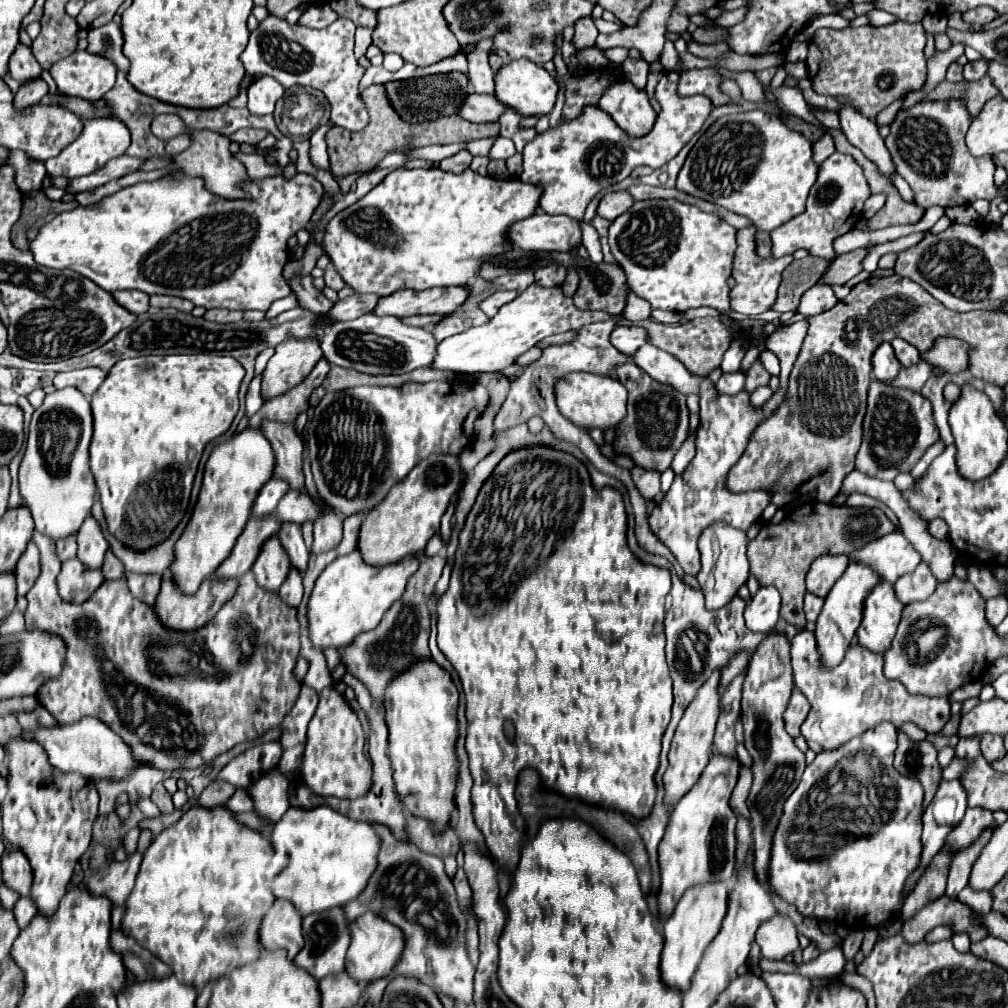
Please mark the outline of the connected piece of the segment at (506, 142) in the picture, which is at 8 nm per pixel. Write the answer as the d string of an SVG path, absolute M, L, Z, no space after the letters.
M497 137L488 155L489 159L509 159L511 155L515 155L515 145L511 139Z

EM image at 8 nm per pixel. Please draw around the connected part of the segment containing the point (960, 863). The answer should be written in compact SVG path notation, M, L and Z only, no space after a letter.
M983 833L981 839L969 847L969 851L965 849L957 857L953 857L953 863L949 867L949 879L947 879L945 895L957 897L959 891L967 885L967 879L969 879L969 873L971 873L971 865L979 857L979 851L989 841L989 837L991 837L991 833Z

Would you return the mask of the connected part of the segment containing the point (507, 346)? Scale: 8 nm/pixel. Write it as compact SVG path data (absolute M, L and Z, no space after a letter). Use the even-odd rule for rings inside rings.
M537 283L529 285L513 301L505 303L499 313L481 327L471 327L459 335L447 337L437 345L437 357L433 361L435 369L445 369L453 373L477 373L477 371L501 371L513 365L513 361L529 351L543 337L571 331L595 321L609 319L605 311L581 311L573 305L571 297L565 297L561 287L541 287Z

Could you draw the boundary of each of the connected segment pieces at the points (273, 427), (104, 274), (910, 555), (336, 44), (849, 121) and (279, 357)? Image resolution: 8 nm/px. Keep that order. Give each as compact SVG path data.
M263 421L261 423L263 435L273 445L277 465L275 477L289 481L291 489L303 491L303 471L301 471L301 455L303 455L303 441L295 431L295 425L281 425L279 421Z
M297 173L293 179L285 179L283 175L279 177L267 177L261 181L251 181L249 185L245 185L245 191L249 195L253 195L253 201L229 201L223 197L217 197L213 193L209 193L203 185L203 179L189 179L189 177L181 177L181 179L157 179L157 181L149 181L149 183L135 183L131 187L125 187L105 199L101 199L95 205L87 205L87 207L77 207L73 211L67 213L59 213L55 219L51 219L49 223L45 223L37 237L33 241L29 241L29 251L33 253L33 259L37 261L37 265L43 267L51 267L51 269L71 269L77 271L79 275L91 279L93 283L97 283L101 289L113 293L119 289L139 289L143 293L149 295L175 295L181 299L189 299L193 305L201 305L205 309L215 309L215 307L223 307L223 309L235 309L235 311L249 311L249 309L257 309L257 311L267 311L269 305L277 299L283 299L291 293L285 277L283 277L283 267L287 263L287 239L291 235L295 235L299 229L305 229L313 211L317 209L317 205L321 203L321 183L315 181L311 175L305 173Z
M893 531L877 541L871 541L849 557L851 561L867 563L881 575L881 579L889 583L895 583L899 577L913 573L913 569L917 569L921 563L921 555L903 537L901 531Z
M267 15L249 35L249 45L241 53L241 63L247 75L271 75L285 89L293 85L309 85L325 93L331 103L331 123L361 131L369 123L369 113L359 95L359 81L365 69L353 55L355 25L349 19L337 19L325 29L305 29L303 25L289 25L285 19Z
M839 99L839 101L843 103L843 107L839 111L839 119L841 119L841 129L843 129L845 137L849 139L851 145L861 149L863 155L877 165L877 171L883 177L887 177L887 181L893 183L895 165L893 165L891 155L889 155L889 151L887 151L887 147L879 135L877 125L873 121L865 119L859 111L855 111L843 99Z
M291 337L289 341L281 341L263 371L263 397L269 401L299 385L321 357L317 339L297 341L297 337Z

